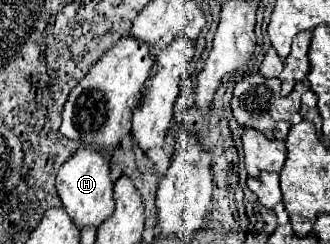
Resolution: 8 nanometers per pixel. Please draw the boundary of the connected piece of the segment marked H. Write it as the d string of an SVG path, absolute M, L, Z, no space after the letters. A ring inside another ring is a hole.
M77 150L57 172L57 192L79 228L99 228L113 214L113 182L109 178L109 164L95 150Z

